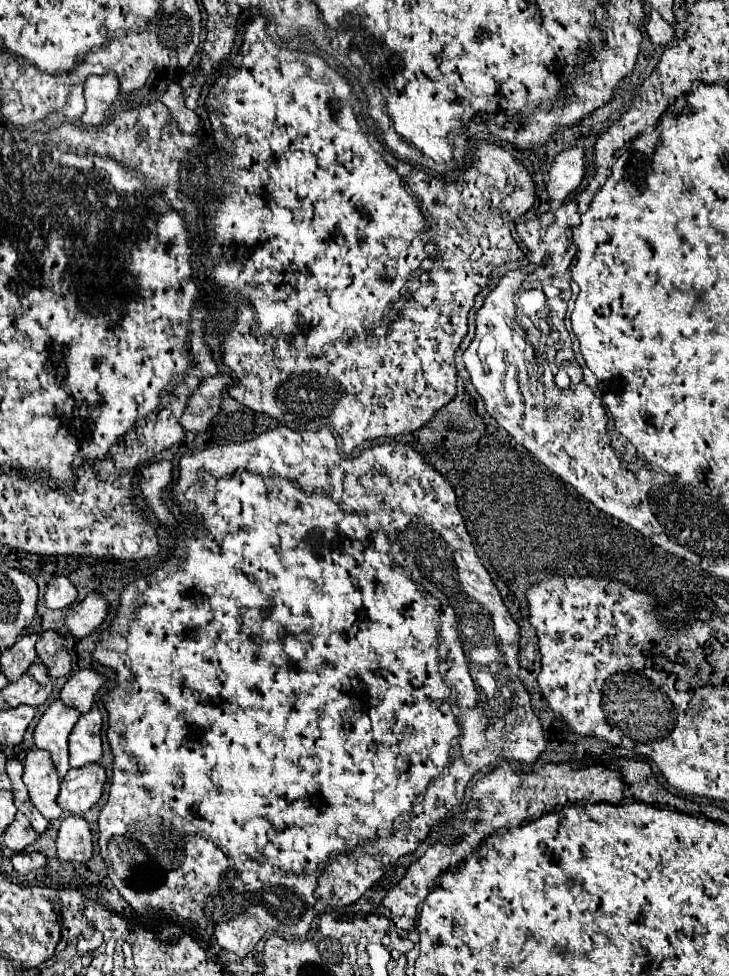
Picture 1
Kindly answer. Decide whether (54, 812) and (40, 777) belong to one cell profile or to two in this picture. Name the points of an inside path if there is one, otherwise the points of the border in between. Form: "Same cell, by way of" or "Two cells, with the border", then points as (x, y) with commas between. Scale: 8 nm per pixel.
Same cell, by way of (37, 797)

